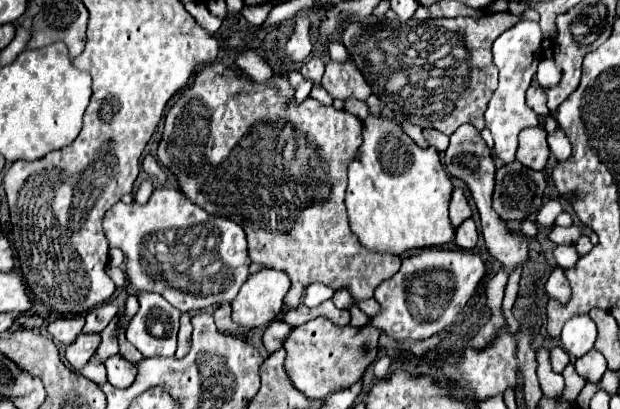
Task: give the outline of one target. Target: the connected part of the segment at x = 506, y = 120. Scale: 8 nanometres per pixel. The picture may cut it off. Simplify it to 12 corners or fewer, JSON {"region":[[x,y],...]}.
{"region":[[520,20],[492,46],[500,82],[486,128],[502,162],[520,130],[540,126],[526,90],[542,60],[538,22]]}

